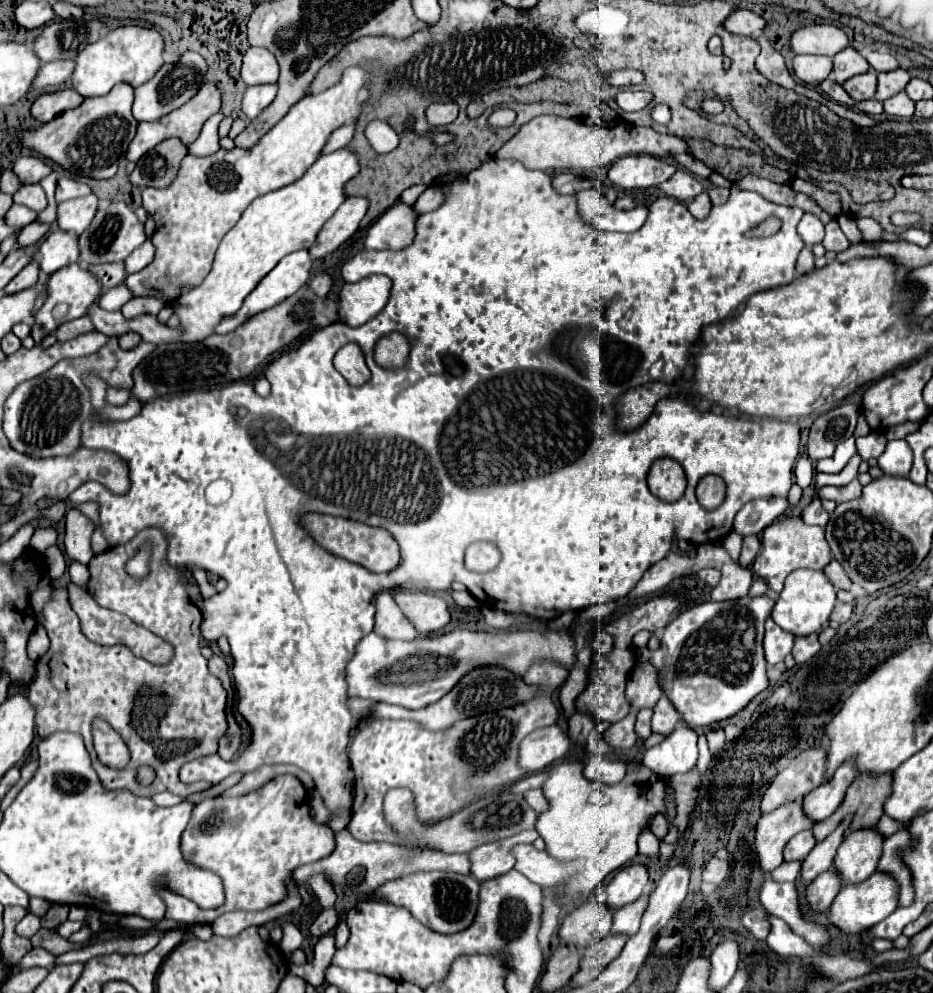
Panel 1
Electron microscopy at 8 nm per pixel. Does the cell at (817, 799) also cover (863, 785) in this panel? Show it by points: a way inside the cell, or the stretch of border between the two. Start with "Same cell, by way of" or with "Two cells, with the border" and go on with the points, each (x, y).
Two cells, with the border (814, 823), (824, 821), (827, 817), (833, 815), (837, 807), (843, 802), (847, 789), (853, 784), (858, 775)

